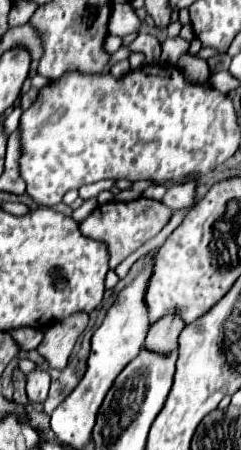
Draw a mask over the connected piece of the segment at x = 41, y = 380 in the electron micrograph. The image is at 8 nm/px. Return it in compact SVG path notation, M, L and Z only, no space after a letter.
M34 369L32 373L26 375L26 393L30 401L44 403L48 397L48 389L50 389L50 373Z

